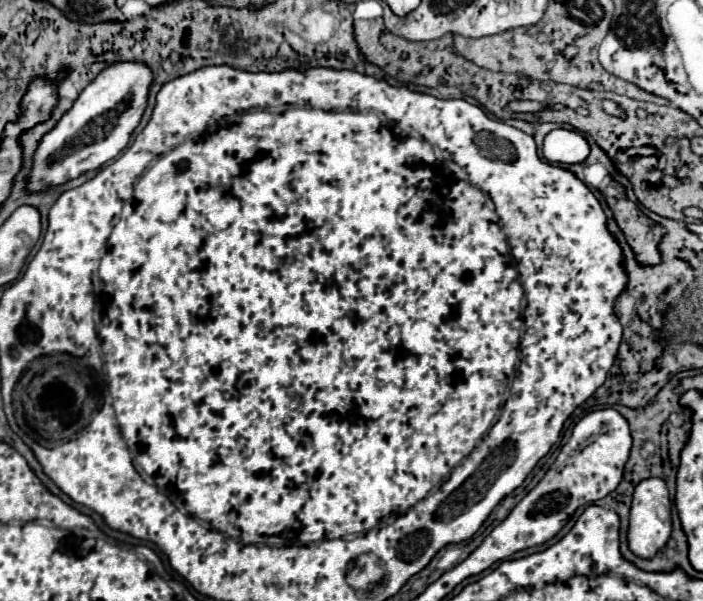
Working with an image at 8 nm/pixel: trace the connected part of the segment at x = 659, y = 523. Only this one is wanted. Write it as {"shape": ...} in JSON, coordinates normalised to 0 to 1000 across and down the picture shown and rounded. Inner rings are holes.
{"shape":[[[935,794],[915,797],[900,820],[895,864],[895,913],[909,927],[923,930],[949,903],[952,890],[954,890],[954,834],[946,800]]]}

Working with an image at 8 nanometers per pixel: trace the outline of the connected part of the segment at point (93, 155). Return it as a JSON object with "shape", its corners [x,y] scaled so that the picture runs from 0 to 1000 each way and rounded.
{"shape":[[[169,101],[169,108],[149,111],[115,151],[101,185],[87,195],[84,208],[58,231],[50,251],[41,314],[61,318],[95,304],[98,298],[107,298],[121,285],[132,285],[169,258],[209,181],[215,135],[215,115],[209,115],[209,108],[198,108],[198,101]]]}

